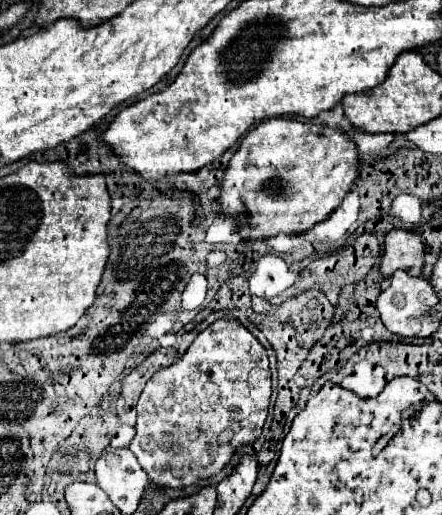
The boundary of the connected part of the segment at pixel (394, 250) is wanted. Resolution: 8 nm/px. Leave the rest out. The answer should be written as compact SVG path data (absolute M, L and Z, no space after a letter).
M392 229L386 235L382 263L378 267L380 275L390 277L394 271L404 269L408 275L418 277L424 263L424 245L420 237L406 229Z

